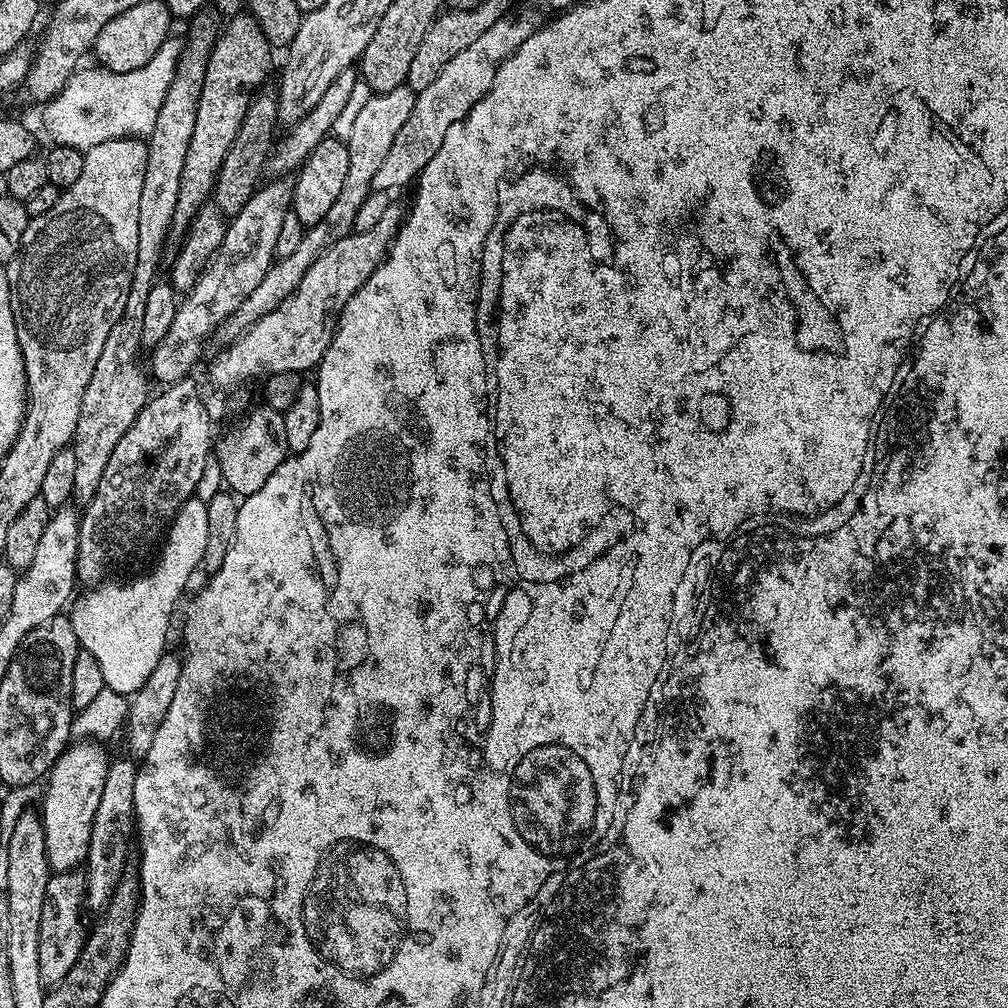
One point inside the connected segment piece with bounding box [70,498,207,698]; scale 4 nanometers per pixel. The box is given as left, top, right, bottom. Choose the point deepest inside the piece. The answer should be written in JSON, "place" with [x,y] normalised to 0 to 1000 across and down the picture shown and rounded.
{"place":[124,621]}

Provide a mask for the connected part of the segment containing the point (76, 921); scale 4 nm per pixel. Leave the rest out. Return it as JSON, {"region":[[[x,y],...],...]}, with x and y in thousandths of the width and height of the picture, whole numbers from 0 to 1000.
{"region":[[[82,864],[59,865],[49,868],[46,875],[46,891],[42,895],[42,916],[38,922],[38,959],[45,981],[53,980],[65,966],[69,958],[77,954],[81,939],[80,930],[75,930],[79,921],[79,904],[85,901],[85,869]]]}

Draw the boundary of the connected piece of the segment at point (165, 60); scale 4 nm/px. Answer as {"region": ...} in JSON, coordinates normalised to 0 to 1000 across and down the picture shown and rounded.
{"region":[[[175,38],[161,42],[157,54],[137,69],[110,71],[107,67],[90,65],[72,71],[63,89],[43,104],[44,127],[51,142],[73,145],[84,152],[93,145],[101,145],[101,141],[122,135],[145,137],[153,129],[153,117],[161,109],[165,89],[169,89],[180,47],[180,41]]]}

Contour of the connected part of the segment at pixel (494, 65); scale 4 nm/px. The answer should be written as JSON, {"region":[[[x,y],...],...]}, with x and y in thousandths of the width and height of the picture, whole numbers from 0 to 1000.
{"region":[[[501,18],[490,22],[482,34],[478,34],[452,55],[431,81],[423,85],[423,89],[413,92],[411,109],[407,109],[407,117],[395,129],[386,152],[379,160],[375,173],[371,173],[370,188],[375,190],[388,191],[389,187],[401,187],[416,176],[417,171],[435,153],[435,145],[438,145],[438,137],[442,137],[442,129],[450,125],[468,106],[484,92],[492,76],[492,69],[503,56],[509,56],[522,42],[522,38],[530,31],[530,24],[524,20],[508,20]]]}

